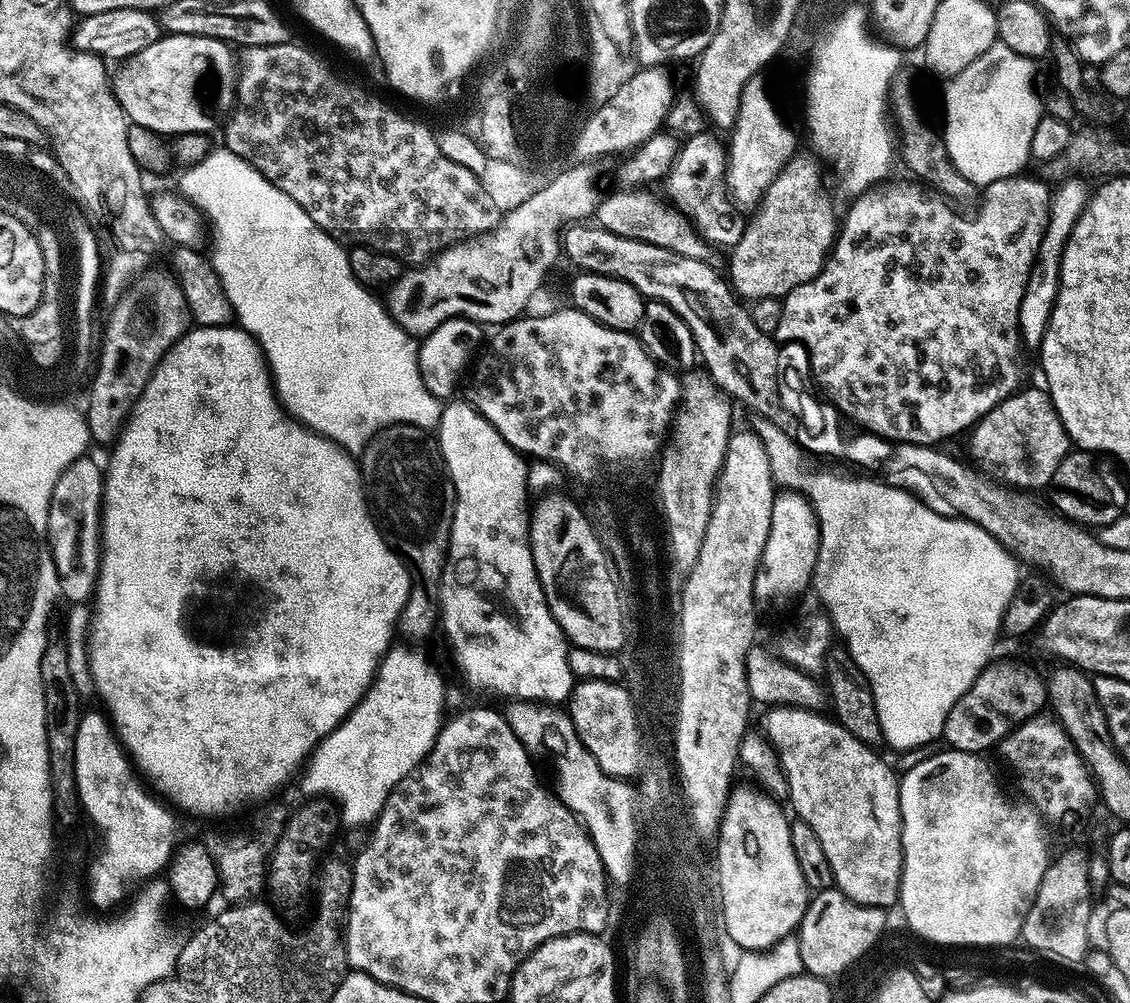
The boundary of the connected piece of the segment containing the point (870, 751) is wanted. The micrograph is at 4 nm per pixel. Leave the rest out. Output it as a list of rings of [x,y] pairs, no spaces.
[[[772,706],[765,712],[768,713],[764,716],[762,731],[767,736],[768,741],[772,743],[772,748],[776,751],[776,755],[780,757],[780,765],[784,767],[784,773],[788,779],[787,799],[789,801],[792,800],[793,809],[791,808],[791,811],[793,813],[796,811],[795,815],[799,819],[805,820],[810,826],[810,830],[814,830],[814,834],[818,834],[818,842],[822,842],[822,850],[826,853],[826,859],[830,862],[830,870],[834,870],[835,887],[839,888],[842,894],[846,894],[846,898],[850,898],[859,904],[885,910],[891,909],[891,904],[893,907],[900,899],[900,874],[904,870],[904,851],[900,841],[900,782],[898,772],[895,772],[876,753],[877,749],[873,745],[863,744],[861,740],[854,738],[854,734],[850,734],[842,725],[836,723],[835,719],[829,718],[827,715],[825,715],[826,717],[820,716],[824,714],[821,714],[819,711],[811,708]]]

